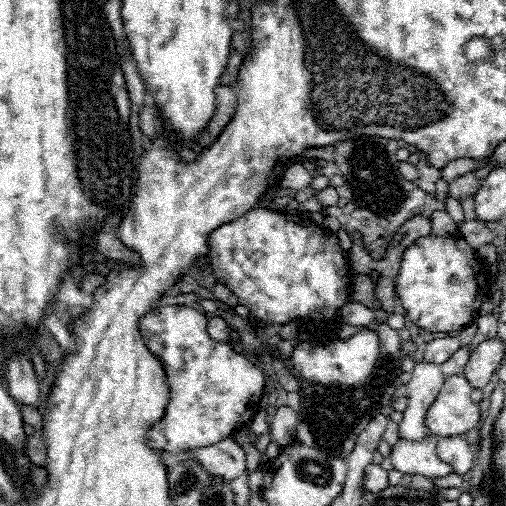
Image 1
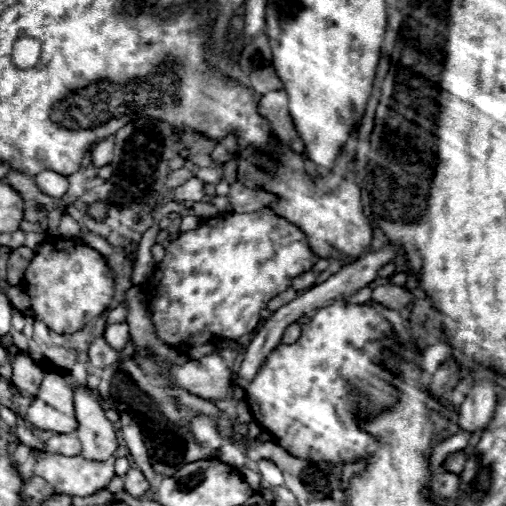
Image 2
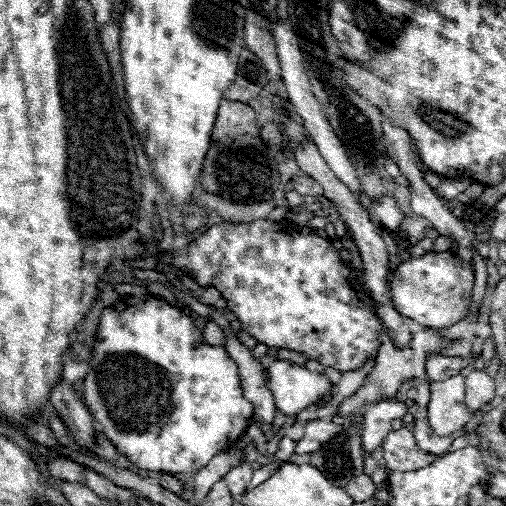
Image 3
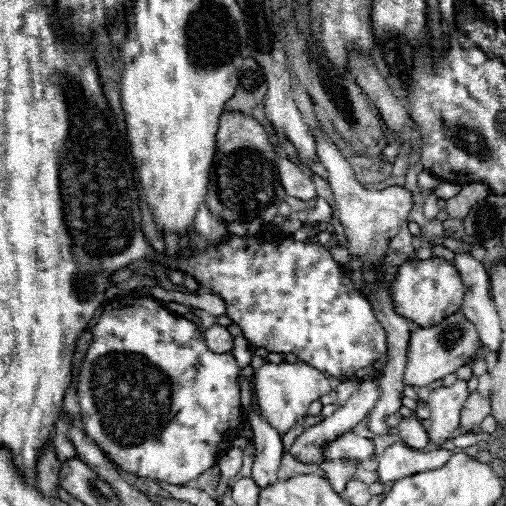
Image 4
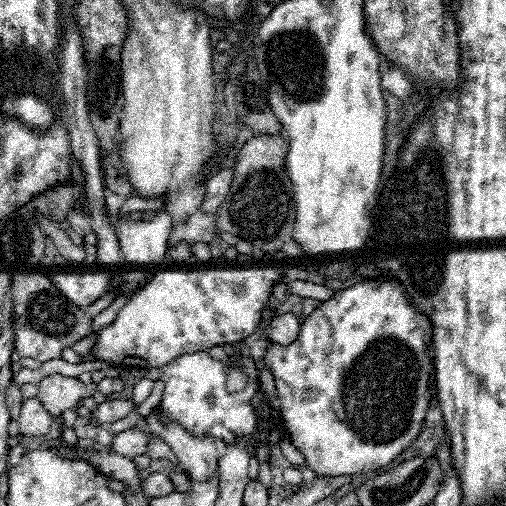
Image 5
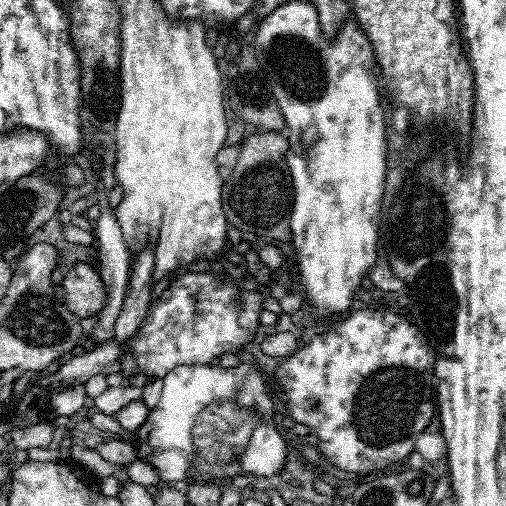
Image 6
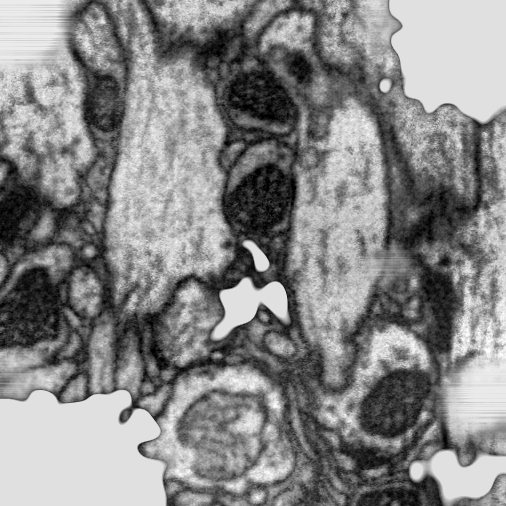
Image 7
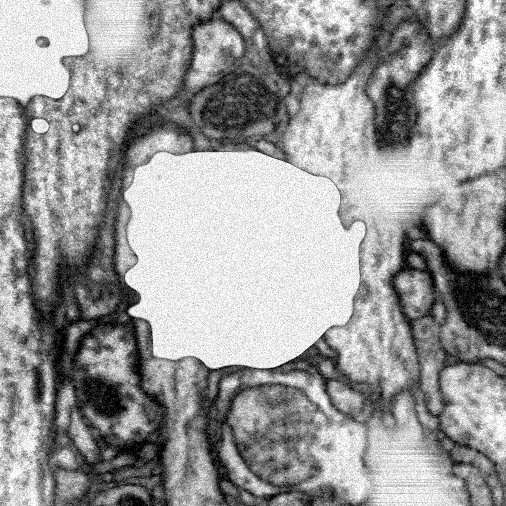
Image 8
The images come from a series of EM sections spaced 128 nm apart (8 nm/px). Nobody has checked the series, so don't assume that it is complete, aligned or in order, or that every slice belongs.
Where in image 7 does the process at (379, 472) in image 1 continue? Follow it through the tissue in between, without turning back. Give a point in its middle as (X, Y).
(185, 502)

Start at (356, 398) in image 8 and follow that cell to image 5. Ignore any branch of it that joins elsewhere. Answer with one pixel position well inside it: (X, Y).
(111, 411)

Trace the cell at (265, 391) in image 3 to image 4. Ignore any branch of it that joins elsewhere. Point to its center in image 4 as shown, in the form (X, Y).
(268, 447)

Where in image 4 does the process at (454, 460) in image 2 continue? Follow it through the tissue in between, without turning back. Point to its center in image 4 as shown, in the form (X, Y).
(74, 477)

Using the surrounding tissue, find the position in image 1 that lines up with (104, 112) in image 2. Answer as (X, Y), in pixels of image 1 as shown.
(401, 112)

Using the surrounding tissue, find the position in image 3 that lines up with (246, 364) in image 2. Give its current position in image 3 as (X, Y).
(259, 364)

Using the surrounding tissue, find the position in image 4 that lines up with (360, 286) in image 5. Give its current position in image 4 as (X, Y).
(145, 306)

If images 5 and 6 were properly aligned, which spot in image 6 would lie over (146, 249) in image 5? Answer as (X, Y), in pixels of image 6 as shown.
(146, 231)

